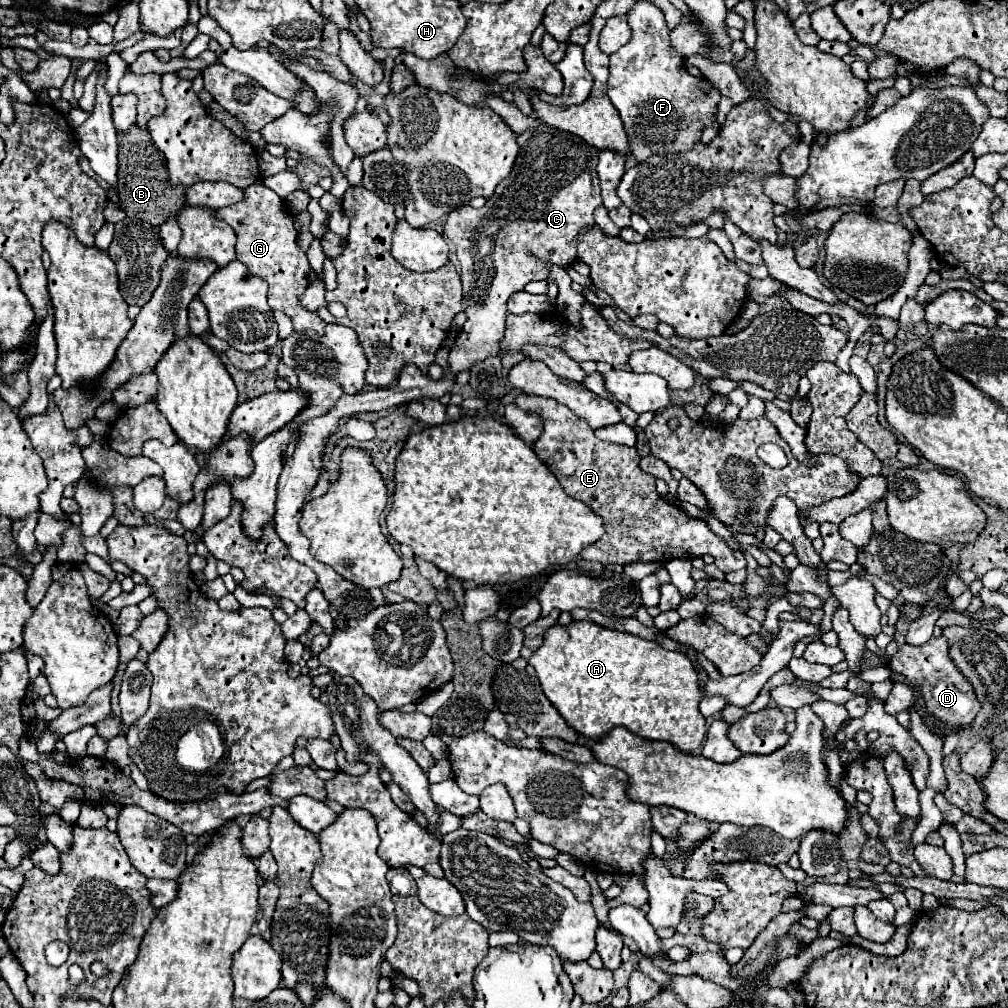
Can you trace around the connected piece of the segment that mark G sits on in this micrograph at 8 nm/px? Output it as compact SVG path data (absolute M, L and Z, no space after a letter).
M260 179L244 189L244 199L240 203L228 205L218 209L216 219L226 221L238 237L236 243L236 257L244 263L254 275L262 277L270 289L268 289L268 305L272 311L282 311L292 319L294 331L316 331L318 335L324 335L326 323L318 317L316 311L308 311L302 307L300 297L304 295L308 287L308 273L312 271L306 253L298 247L296 237L298 231L294 227L294 217L286 209L284 199L280 199L272 189L268 189Z

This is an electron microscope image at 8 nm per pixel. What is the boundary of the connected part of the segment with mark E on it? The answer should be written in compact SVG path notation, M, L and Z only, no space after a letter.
M520 393L516 405L524 411L538 413L544 421L544 431L534 443L534 453L540 461L556 473L564 491L570 497L586 503L604 519L606 533L580 557L586 561L598 561L602 565L616 563L668 563L668 559L692 559L712 555L716 567L724 573L746 567L742 551L732 549L722 537L718 537L704 519L694 519L678 505L668 503L656 493L654 477L640 469L640 455L634 447L602 441L594 435L594 429L568 407L552 399Z

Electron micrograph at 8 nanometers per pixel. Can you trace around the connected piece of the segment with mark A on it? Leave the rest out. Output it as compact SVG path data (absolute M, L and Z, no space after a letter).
M572 621L568 625L554 625L552 629L548 629L544 633L544 643L542 647L532 653L532 657L528 659L528 665L532 665L538 673L538 681L542 685L542 691L544 695L550 699L550 703L560 711L560 715L564 717L564 721L578 733L578 735L584 735L586 739L602 739L612 727L626 727L628 731L632 731L634 735L640 735L642 739L652 739L652 741L668 741L672 743L674 747L678 747L680 751L684 753L692 753L696 751L698 747L702 747L704 743L704 735L706 735L706 719L704 715L700 713L698 709L698 703L702 699L700 695L700 683L698 683L698 673L696 673L696 667L694 663L680 651L666 651L662 649L658 643L654 641L646 641L642 637L634 637L630 633L620 633L620 631L614 631L614 629L606 629L606 627L600 627L592 621Z

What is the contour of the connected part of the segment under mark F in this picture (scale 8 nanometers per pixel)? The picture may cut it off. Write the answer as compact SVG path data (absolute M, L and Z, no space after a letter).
M638 1L636 7L628 13L628 23L632 27L632 39L628 45L610 55L610 77L608 77L608 97L618 109L628 141L630 153L638 163L644 163L652 155L660 153L684 153L690 151L702 137L702 133L716 123L718 103L722 93L714 87L704 75L694 77L686 71L684 59L670 47L664 13L648 1Z

